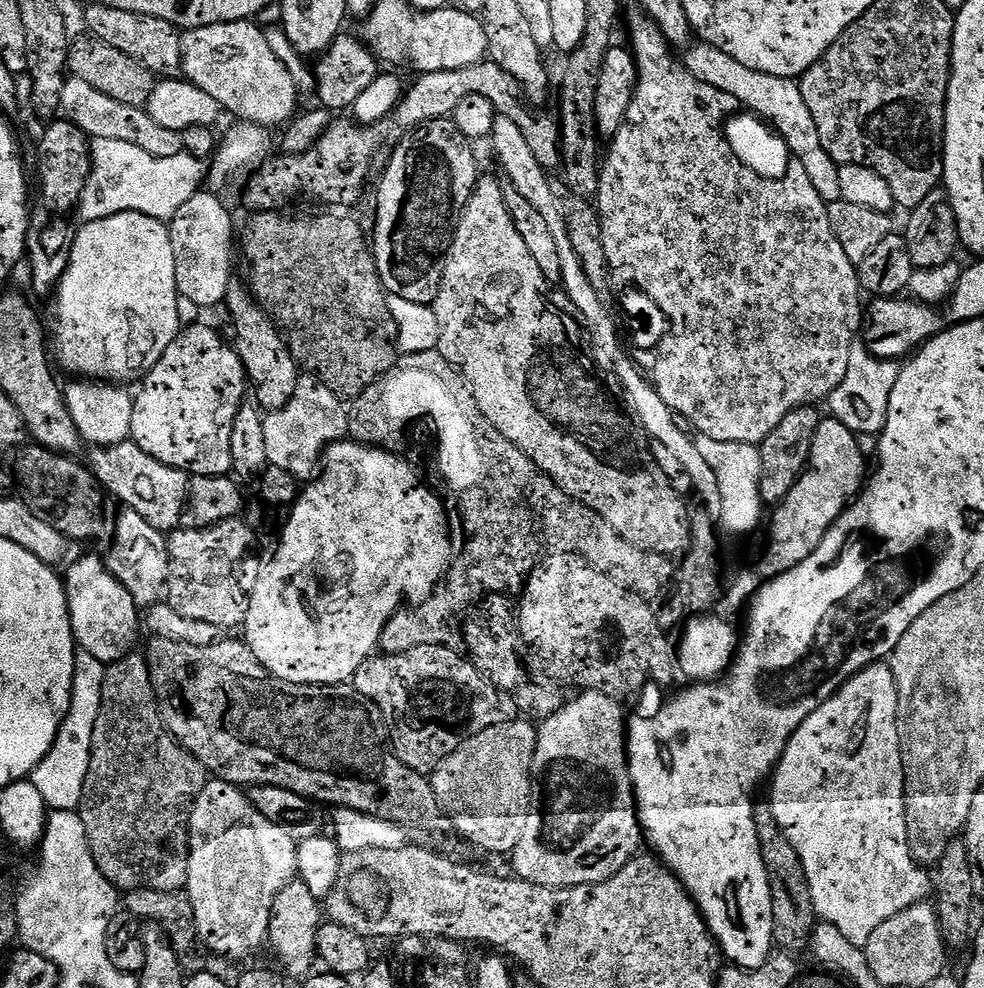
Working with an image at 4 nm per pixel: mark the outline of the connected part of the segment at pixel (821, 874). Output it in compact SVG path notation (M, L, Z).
M877 662L868 668L863 668L857 676L852 676L847 682L832 695L794 734L788 739L786 750L782 754L779 764L774 769L774 775L771 777L772 800L770 807L778 826L784 832L784 837L790 841L793 850L796 852L797 861L803 866L804 877L807 879L807 885L810 886L811 902L817 917L830 926L836 926L842 932L843 937L850 942L863 946L886 922L886 918L894 918L902 910L910 906L921 903L924 896L930 892L930 876L928 876L923 867L916 863L912 857L912 851L908 845L908 831L906 830L906 810L904 809L904 763L900 753L900 739L898 738L898 690L894 682L894 674L887 663Z

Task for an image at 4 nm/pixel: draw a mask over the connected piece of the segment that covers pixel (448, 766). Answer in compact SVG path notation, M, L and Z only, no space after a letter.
M515 718L502 725L490 726L481 733L463 740L430 776L430 783L436 803L452 819L456 832L465 836L476 848L484 852L504 852L510 854L514 846L524 837L525 828L529 827L528 803L532 800L532 764L536 754L537 729L527 719Z

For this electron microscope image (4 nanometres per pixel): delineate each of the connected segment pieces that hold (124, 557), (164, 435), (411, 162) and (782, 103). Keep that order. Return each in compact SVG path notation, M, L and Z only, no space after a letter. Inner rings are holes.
M123 509L116 522L116 534L110 552L104 556L109 573L123 585L137 607L149 608L159 603L167 593L169 553L167 537L148 524L140 514Z
M214 329L181 330L170 342L166 354L143 377L140 393L135 393L130 440L158 462L178 471L194 476L228 476L233 471L232 423L236 412L220 408L216 417L212 417L204 403L208 400L208 372L213 372L217 385L224 386L224 376L233 367L231 364L234 364L233 353Z
M448 118L426 121L401 140L376 192L376 229L370 232L370 247L389 297L431 306L444 277L449 224L463 212L476 189L474 144Z
M703 42L693 43L687 49L686 55L688 55L687 70L690 74L694 74L694 78L738 98L740 105L749 113L755 114L779 133L781 139L788 144L791 155L797 161L800 159L799 167L810 178L810 182L814 182L814 190L818 190L823 200L826 202L840 200L840 169L830 154L823 149L818 127L811 117L810 110L807 109L806 102L803 101L796 80L750 70L750 66L742 66L742 62L734 62L730 54L722 54L722 50Z

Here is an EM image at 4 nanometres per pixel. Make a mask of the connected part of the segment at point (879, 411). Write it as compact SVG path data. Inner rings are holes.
M863 343L853 344L846 378L842 378L842 382L833 389L830 397L831 415L842 420L851 432L861 437L875 437L883 432L890 410L890 394L894 394L894 382L898 382L900 370L901 365L897 361L883 360L876 356L875 352L868 351Z

